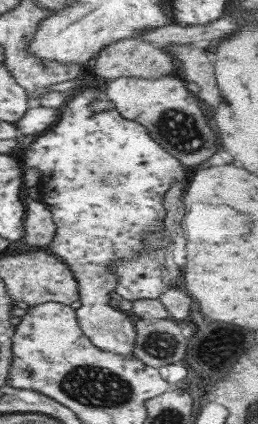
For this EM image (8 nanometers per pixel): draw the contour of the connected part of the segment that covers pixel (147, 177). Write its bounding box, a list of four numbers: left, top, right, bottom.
[17,85,186,357]

